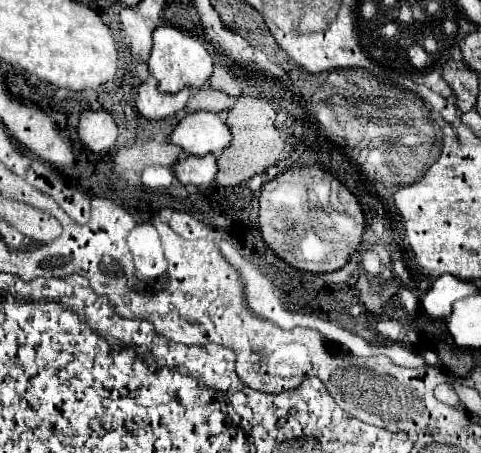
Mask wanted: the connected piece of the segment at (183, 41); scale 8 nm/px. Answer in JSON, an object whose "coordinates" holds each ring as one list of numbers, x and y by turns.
{"coordinates":[[160,26,154,30,154,46,150,52,148,68,150,68,152,76,160,82,160,86,158,86,160,92,174,94,174,92,182,90,184,86,198,90,212,74,212,58,198,40,186,36,184,32,180,32,174,26]]}

